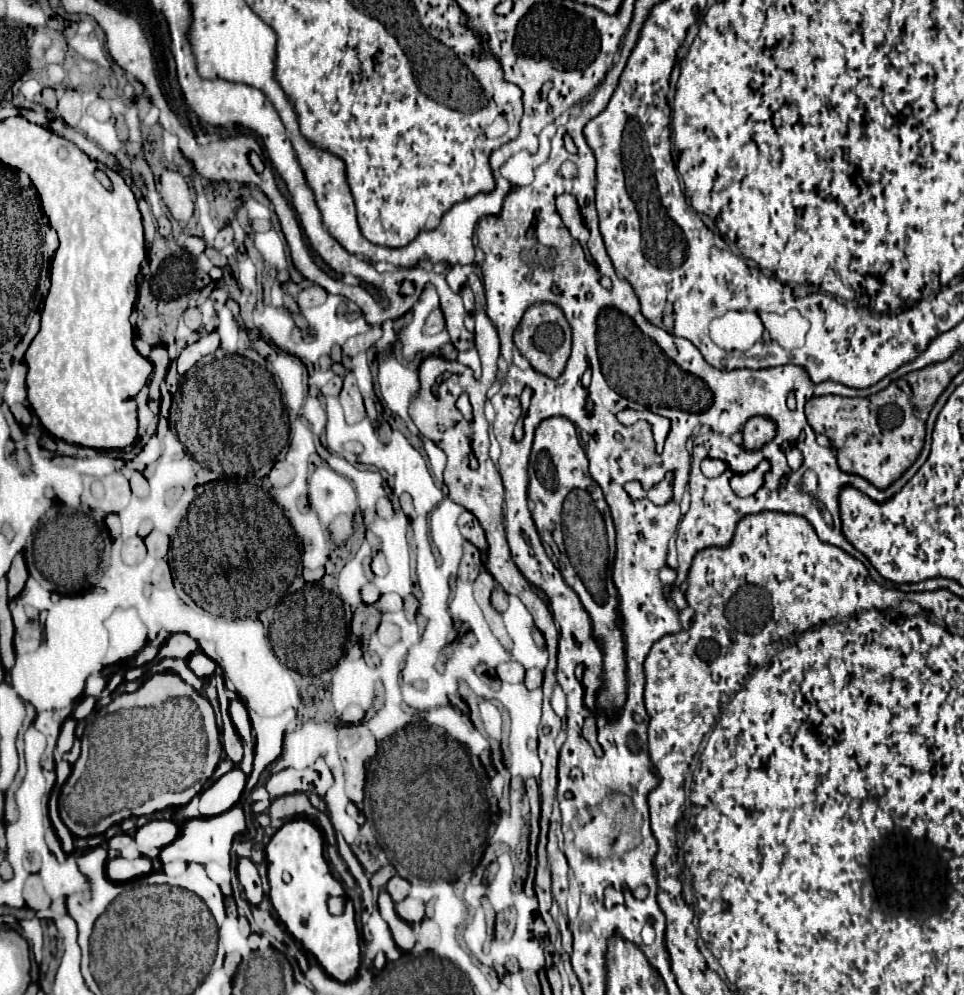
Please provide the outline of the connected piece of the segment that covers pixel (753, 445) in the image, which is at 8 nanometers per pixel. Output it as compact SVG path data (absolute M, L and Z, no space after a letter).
M751 417L743 427L743 443L741 447L747 451L761 449L775 437L775 423L767 417Z

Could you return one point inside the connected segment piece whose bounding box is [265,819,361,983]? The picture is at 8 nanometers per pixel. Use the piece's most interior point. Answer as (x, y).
(300, 880)

